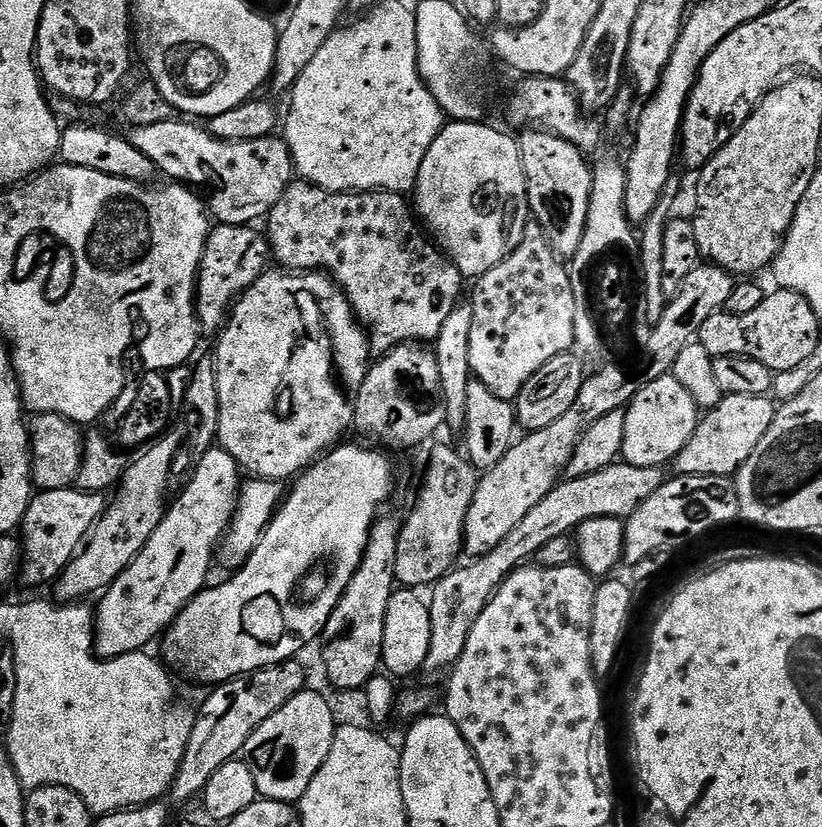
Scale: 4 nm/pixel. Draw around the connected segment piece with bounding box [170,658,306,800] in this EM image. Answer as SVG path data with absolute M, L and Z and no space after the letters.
M296 658L285 660L282 664L263 668L250 673L249 676L227 680L225 684L215 685L209 691L212 693L205 698L200 712L198 708L195 713L196 721L192 727L190 742L186 742L186 754L178 766L178 774L175 782L172 783L170 796L176 800L188 800L191 796L199 797L203 793L206 782L210 782L210 778L214 778L218 766L226 766L226 762L237 759L243 753L250 734L254 734L254 730L258 730L258 726L262 726L262 722L266 722L266 718L270 718L270 714L282 710L282 706L286 706L286 702L290 702L290 698L294 698L294 694L305 691L304 668L299 664L300 662Z

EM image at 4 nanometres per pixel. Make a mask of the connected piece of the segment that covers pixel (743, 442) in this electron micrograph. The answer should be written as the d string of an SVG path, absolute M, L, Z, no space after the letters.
M771 395L725 396L718 402L718 406L707 409L697 419L696 429L690 442L686 442L686 446L682 446L682 450L676 455L675 471L681 476L735 477L746 462L746 458L754 454L758 442L762 442L766 430L770 430L770 422L774 422L776 410L777 405Z

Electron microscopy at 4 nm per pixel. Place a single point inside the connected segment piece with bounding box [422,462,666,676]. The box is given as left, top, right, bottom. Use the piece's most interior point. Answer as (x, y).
(617, 490)

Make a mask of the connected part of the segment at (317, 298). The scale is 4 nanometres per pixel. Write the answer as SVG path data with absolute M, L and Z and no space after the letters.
M287 270L265 272L263 276L258 278L258 282L254 282L254 286L246 289L244 295L237 299L228 317L228 322L225 324L223 332L219 333L217 340L220 341L216 344L214 363L218 378L220 413L218 414L216 438L219 447L228 451L230 458L234 458L234 462L239 464L249 477L258 480L291 481L329 451L341 439L339 436L347 428L353 427L356 419L356 395L370 367L370 359L368 360L368 356L370 357L370 337L360 321L356 319L356 313L352 311L350 302L344 297L340 287L333 282L331 276L319 270L299 274Z

